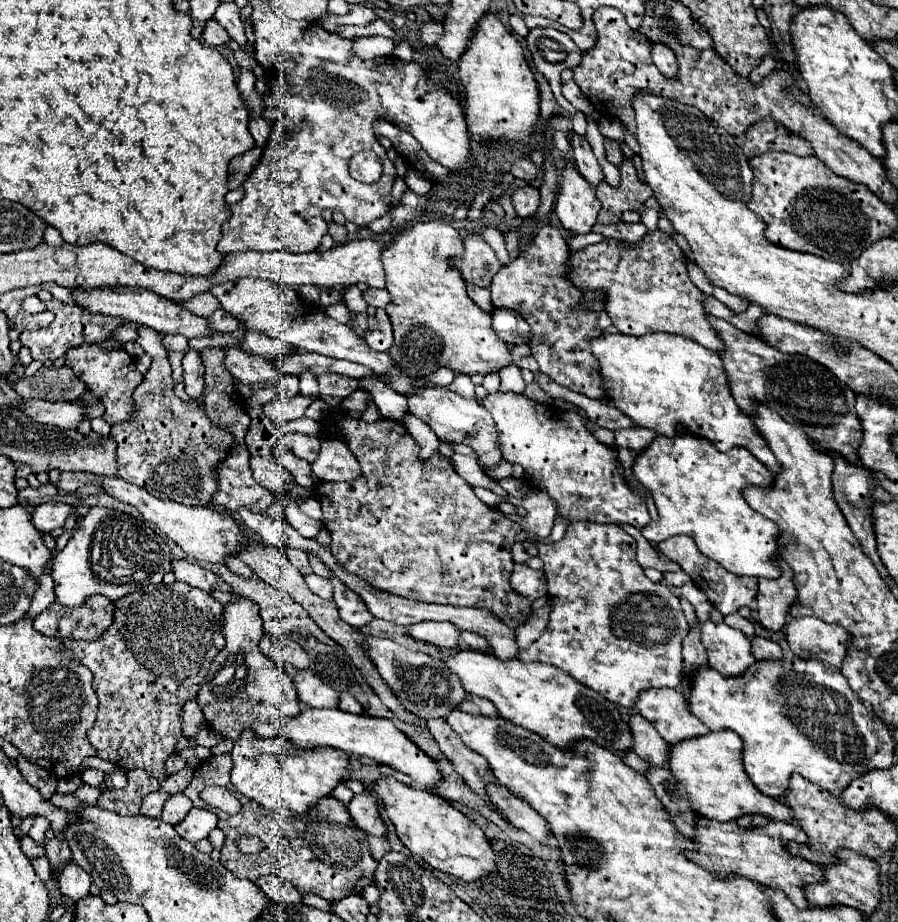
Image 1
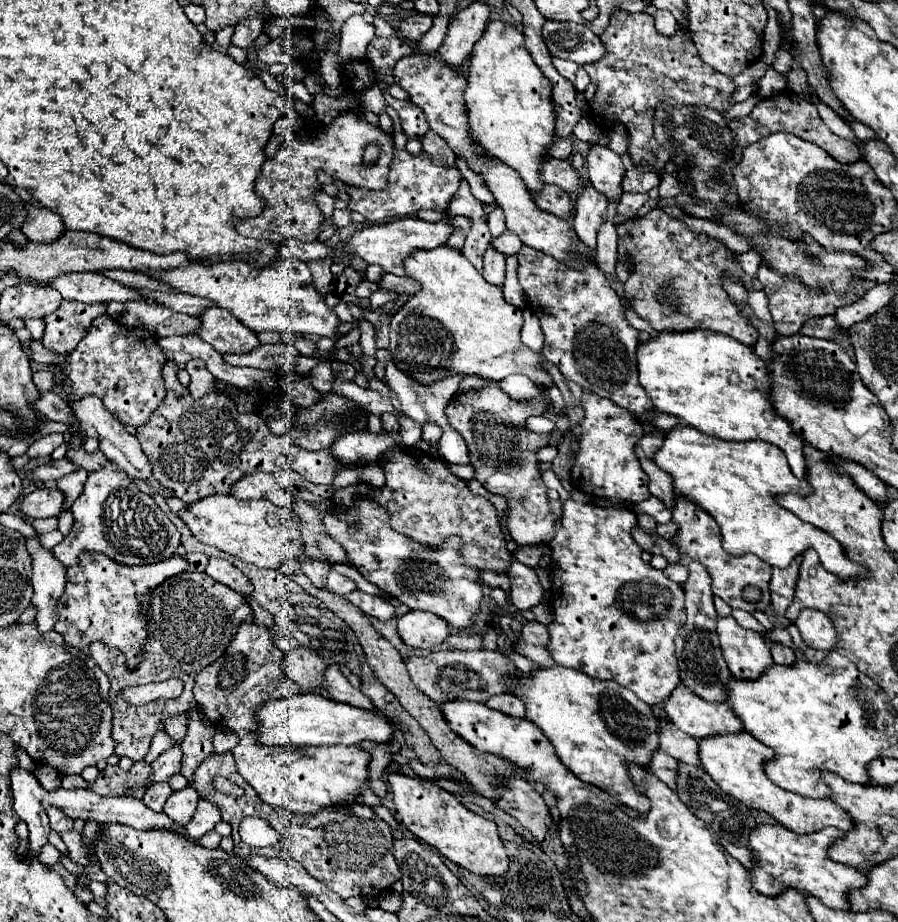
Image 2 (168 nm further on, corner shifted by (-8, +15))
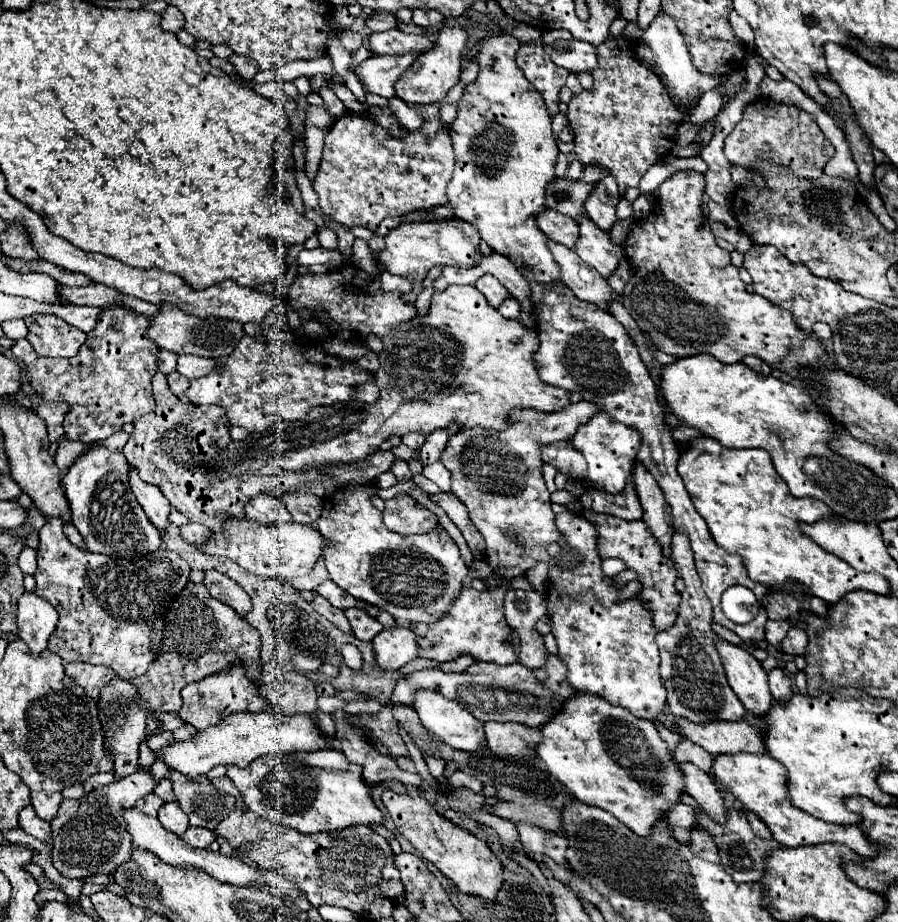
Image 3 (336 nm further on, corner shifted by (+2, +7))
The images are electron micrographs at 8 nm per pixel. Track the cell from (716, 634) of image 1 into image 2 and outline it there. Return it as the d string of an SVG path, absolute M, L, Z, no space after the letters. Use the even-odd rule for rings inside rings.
M732 616L718 618L716 632L732 676L756 680L762 676L764 668L772 664L770 648L764 638L754 630L742 628Z

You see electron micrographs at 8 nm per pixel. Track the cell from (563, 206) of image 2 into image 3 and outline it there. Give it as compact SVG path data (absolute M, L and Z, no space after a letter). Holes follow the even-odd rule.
M554 210L542 212L538 216L538 226L550 240L564 244L566 248L574 248L580 236L576 220L570 220L568 216L562 216L560 212L554 212Z

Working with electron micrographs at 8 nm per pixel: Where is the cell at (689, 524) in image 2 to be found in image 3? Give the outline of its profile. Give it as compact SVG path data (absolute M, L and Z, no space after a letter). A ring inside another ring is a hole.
M526 274L526 280L532 286L532 302L534 302L536 316L538 316L536 332L540 338L540 348L534 354L534 358L538 364L540 378L546 384L582 394L584 400L598 404L606 414L610 414L618 422L624 422L636 428L642 434L638 460L650 470L650 474L656 478L658 486L662 488L666 502L672 508L674 528L678 532L686 532L690 538L698 576L702 578L704 592L714 606L714 622L736 632L742 640L764 640L764 624L768 616L763 606L760 607L756 618L750 620L748 624L734 624L732 620L724 616L720 608L720 596L730 586L736 586L736 584L746 586L756 594L758 600L762 600L768 588L754 584L748 578L746 566L738 554L724 552L722 548L716 546L714 538L710 536L710 530L706 528L706 522L702 520L702 516L698 516L690 500L690 494L686 492L684 482L676 470L680 452L676 448L676 442L670 430L664 424L664 418L662 418L664 404L658 402L654 380L650 378L646 366L642 364L638 348L634 348L634 342L626 334L626 328L622 328L622 324L618 324L618 320L614 320L612 314L602 312L600 308L594 308L594 304L586 304L578 300L564 284L556 282L552 288L546 288L546 286L536 284L530 274Z

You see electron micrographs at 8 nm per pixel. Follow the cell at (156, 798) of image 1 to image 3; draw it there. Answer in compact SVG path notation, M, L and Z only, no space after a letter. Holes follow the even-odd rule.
M150 792L150 794L142 796L142 798L136 802L136 810L144 812L144 814L148 814L148 816L158 816L158 810L160 810L162 804L164 804L164 802L162 802L154 792Z

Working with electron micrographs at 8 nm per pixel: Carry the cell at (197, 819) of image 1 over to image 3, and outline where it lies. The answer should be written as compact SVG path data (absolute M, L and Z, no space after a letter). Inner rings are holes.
M188 828L180 838L192 848L208 848L216 840L216 834L206 828Z

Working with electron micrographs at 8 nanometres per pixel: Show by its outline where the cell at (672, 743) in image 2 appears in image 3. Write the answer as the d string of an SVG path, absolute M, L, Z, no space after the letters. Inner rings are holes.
M682 764L688 794L700 804L700 808L716 822L726 824L726 808L722 804L722 796L718 796L718 790L714 788L712 778L706 776L700 768L694 768L694 764Z

